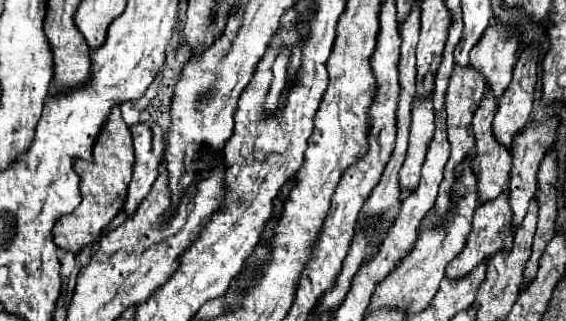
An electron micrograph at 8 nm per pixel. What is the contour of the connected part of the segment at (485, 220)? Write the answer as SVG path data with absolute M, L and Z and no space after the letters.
M506 193L500 195L494 201L488 201L484 205L478 205L478 209L474 213L474 221L472 221L472 231L466 237L466 245L460 251L460 255L456 259L452 259L452 263L448 263L448 267L446 267L446 279L450 279L450 281L462 279L474 267L478 267L486 259L494 257L498 251L512 249L512 237L514 237L514 231L512 231L512 211L510 211L508 195Z

